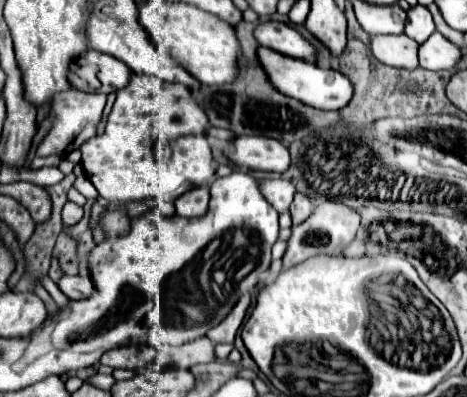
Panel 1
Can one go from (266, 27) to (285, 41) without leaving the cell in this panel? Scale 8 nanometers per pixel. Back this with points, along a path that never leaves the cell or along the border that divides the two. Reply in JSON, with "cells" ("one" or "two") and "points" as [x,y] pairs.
{"cells":"one","points":[[275,39]]}

